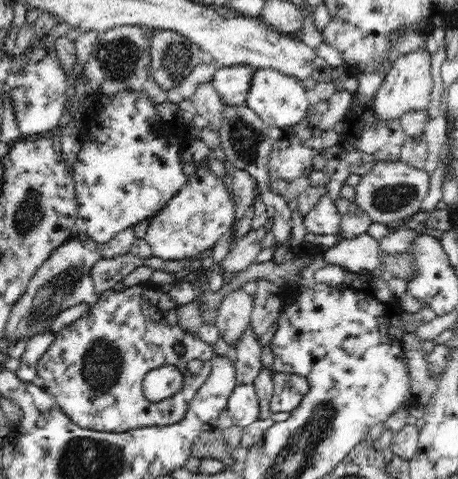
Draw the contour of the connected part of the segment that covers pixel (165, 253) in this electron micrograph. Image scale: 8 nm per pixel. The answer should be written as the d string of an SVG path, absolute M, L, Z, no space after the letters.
M201 163L178 192L150 218L144 239L150 245L150 256L172 261L192 260L205 250L214 249L234 222L233 200L225 182L212 171L209 163Z

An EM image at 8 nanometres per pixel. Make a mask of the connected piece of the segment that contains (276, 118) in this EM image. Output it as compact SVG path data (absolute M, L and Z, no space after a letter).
M255 67L250 77L245 105L269 127L286 129L306 117L309 104L302 81L271 68Z

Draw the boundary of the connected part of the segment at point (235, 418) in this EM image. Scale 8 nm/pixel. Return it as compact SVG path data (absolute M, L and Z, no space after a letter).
M252 383L237 384L228 396L226 411L234 425L245 427L257 420L259 400Z

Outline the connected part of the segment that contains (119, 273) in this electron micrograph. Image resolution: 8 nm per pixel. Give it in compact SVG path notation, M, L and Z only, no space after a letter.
M131 252L116 256L116 258L102 258L92 269L96 292L101 295L103 291L113 289L117 282L126 278L135 268L143 266L145 260Z

